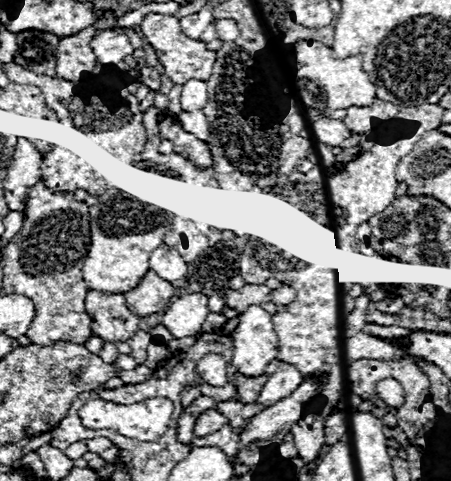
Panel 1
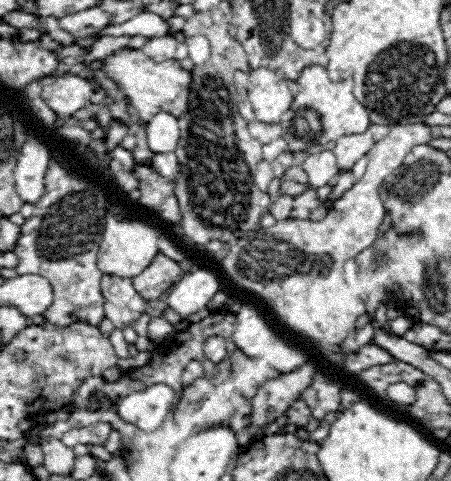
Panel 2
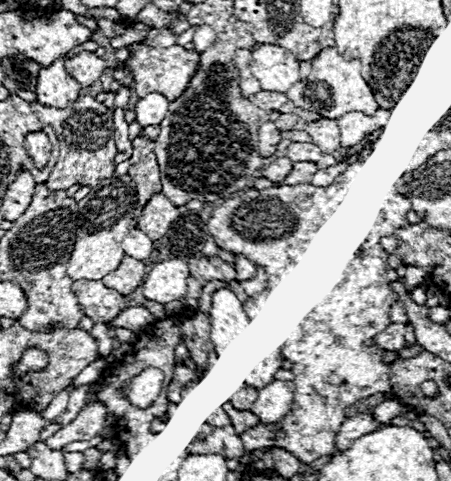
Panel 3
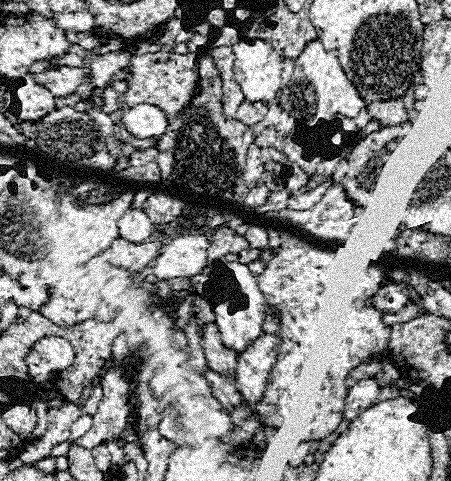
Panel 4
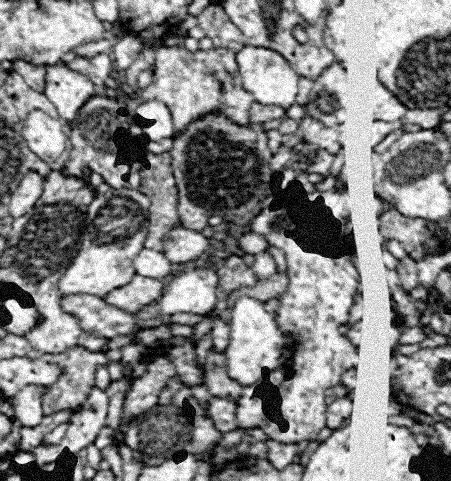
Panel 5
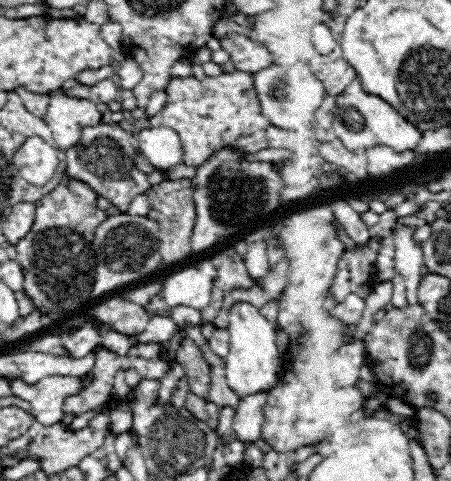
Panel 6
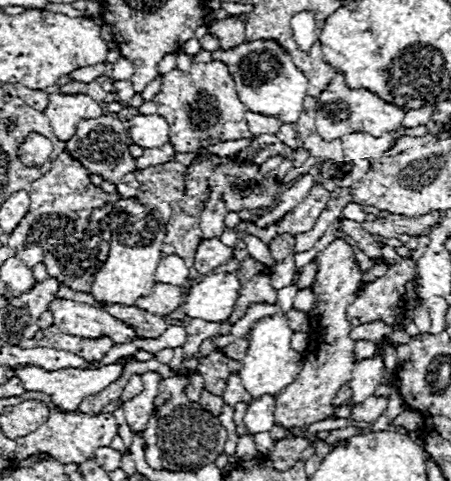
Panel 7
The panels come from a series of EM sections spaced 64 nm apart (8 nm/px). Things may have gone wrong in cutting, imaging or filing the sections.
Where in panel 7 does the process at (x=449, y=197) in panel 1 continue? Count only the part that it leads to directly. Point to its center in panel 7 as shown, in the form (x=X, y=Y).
(x=425, y=179)

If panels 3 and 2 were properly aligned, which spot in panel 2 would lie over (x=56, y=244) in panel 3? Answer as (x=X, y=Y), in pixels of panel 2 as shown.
(x=83, y=234)

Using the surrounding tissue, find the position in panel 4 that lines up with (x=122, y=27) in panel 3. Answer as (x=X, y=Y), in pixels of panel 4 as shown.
(x=102, y=35)

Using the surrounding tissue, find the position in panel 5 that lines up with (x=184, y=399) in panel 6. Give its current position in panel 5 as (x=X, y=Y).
(x=171, y=395)

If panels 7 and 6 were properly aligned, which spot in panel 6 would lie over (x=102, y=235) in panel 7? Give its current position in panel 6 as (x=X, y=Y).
(x=90, y=260)

